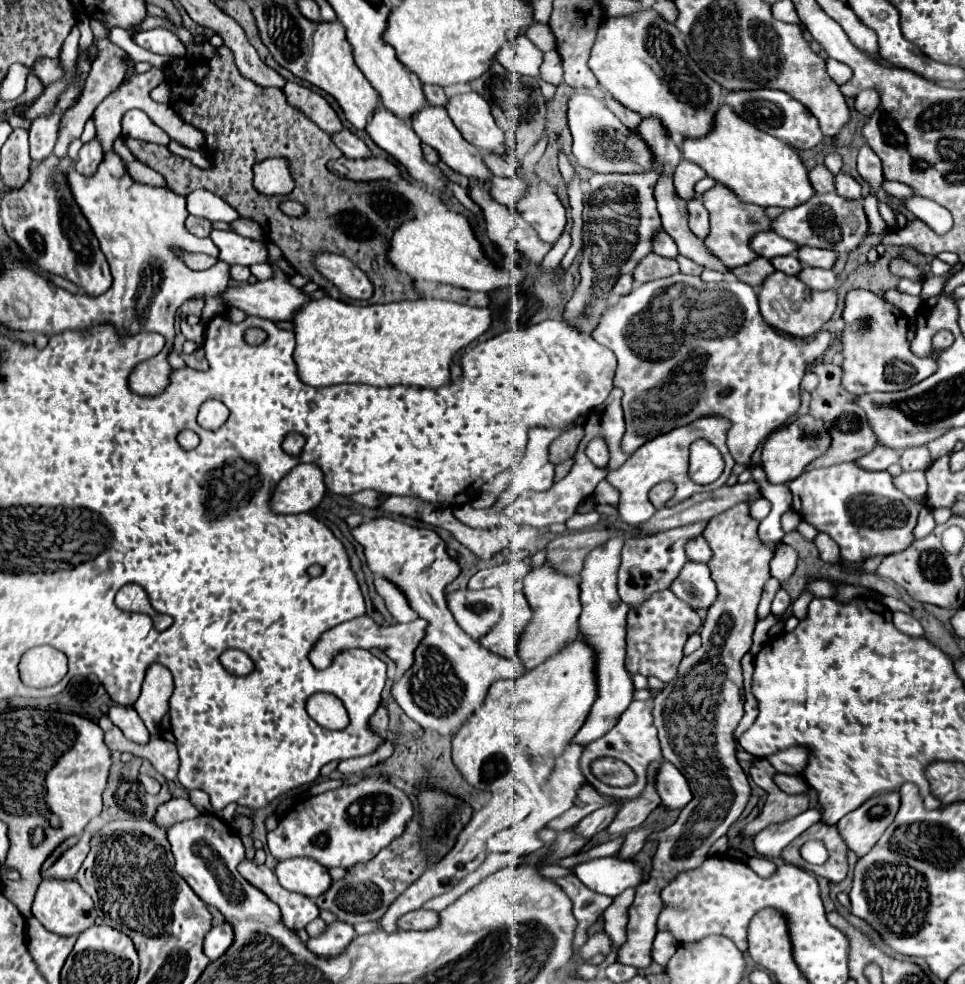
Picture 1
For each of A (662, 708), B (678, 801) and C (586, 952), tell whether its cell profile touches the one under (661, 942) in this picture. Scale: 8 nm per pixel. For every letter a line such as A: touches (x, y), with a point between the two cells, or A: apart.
A: touches (652, 947)
B: apart
C: apart

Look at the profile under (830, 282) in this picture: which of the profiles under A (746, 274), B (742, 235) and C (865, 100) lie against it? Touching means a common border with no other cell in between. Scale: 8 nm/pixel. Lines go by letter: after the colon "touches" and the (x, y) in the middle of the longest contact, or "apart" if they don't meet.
A: apart
B: apart
C: apart

